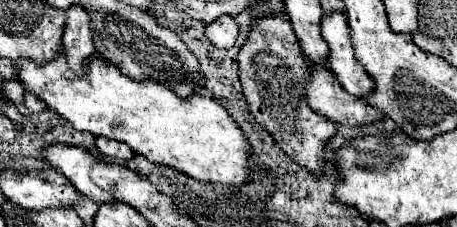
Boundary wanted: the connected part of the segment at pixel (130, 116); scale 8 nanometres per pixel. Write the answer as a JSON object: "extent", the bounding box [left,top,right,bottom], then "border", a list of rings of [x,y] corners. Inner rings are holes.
{"extent":[17,50,251,184],"border":[[[63,50],[57,54],[55,60],[47,62],[45,66],[37,66],[33,60],[25,58],[25,60],[17,60],[17,68],[19,68],[19,82],[23,84],[23,88],[35,94],[39,100],[43,100],[47,108],[55,110],[77,130],[91,132],[93,136],[105,136],[111,140],[127,142],[135,154],[141,154],[147,160],[157,164],[173,166],[195,180],[215,182],[215,184],[247,182],[247,176],[249,176],[247,156],[251,154],[249,144],[245,142],[241,128],[231,120],[227,110],[209,96],[191,94],[187,98],[181,98],[175,90],[171,90],[163,82],[157,82],[155,78],[145,78],[145,80],[127,78],[121,74],[121,70],[115,64],[111,64],[99,54],[91,56],[89,62],[85,62],[81,74],[75,74],[69,68],[67,56]]]}

